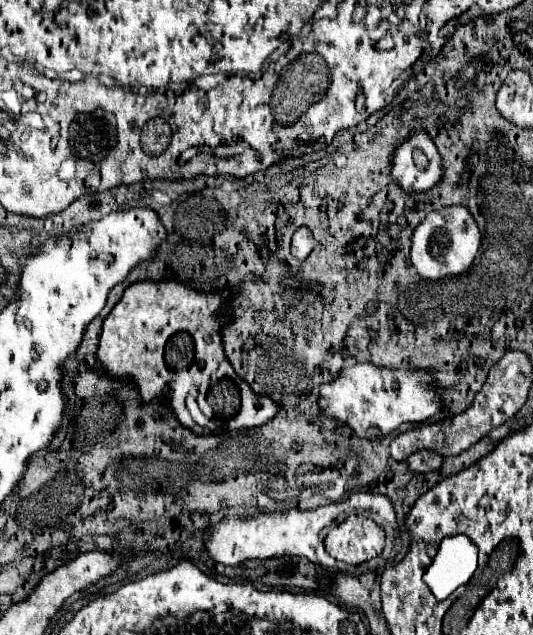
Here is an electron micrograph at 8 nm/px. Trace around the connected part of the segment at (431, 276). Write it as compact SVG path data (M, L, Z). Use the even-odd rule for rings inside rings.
M464 205L433 211L414 229L410 249L411 265L422 279L438 281L464 273L480 249L480 231Z

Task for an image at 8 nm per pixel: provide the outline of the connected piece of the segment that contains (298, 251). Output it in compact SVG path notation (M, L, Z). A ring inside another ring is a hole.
M298 227L294 237L292 237L292 245L290 245L290 251L296 259L304 261L310 251L314 249L314 237L312 237L312 231L308 227Z

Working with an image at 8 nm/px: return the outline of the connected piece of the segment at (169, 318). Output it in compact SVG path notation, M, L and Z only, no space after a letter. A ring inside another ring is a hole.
M144 281L130 285L124 297L104 319L100 345L88 369L100 377L130 381L138 391L142 405L150 405L152 401L160 399L170 401L178 423L194 435L212 435L212 429L198 427L194 423L186 409L188 397L196 399L206 419L218 419L220 429L228 425L260 427L270 423L280 411L278 405L268 397L254 395L250 385L234 373L232 365L224 357L220 345L220 325L224 325L226 317L220 317L220 311L226 299L228 291L202 295L192 293L192 289L184 289L184 285L176 285L176 281ZM188 345L194 349L192 365L182 371L170 371L164 361L166 349Z

